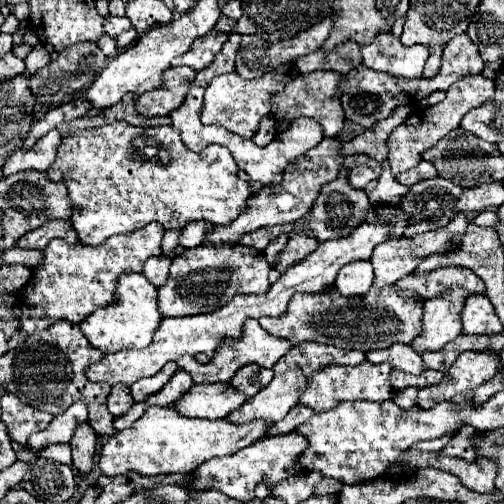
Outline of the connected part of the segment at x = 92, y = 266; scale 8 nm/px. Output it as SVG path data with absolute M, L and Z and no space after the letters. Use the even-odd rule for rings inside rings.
M152 222L132 234L112 236L100 246L70 246L64 240L52 240L44 250L44 264L32 274L26 284L26 298L22 302L20 326L26 334L48 328L56 320L70 320L80 324L96 308L112 302L116 280L122 272L142 272L142 264L150 256L160 256L160 242L164 228Z

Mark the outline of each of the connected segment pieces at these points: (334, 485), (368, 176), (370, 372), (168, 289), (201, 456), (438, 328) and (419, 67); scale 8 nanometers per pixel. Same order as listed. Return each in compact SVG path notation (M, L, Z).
M324 478L324 480L316 486L314 494L336 494L336 492L340 492L340 488L342 488L342 486L344 486L344 484L340 484L340 480Z
M356 166L348 172L348 182L352 184L352 188L358 188L358 190L362 190L374 178L376 178L376 174L368 166Z
M362 362L356 366L340 366L340 364L330 364L328 368L320 368L320 372L314 372L312 378L308 378L308 386L298 398L298 404L304 404L312 408L314 412L326 412L336 408L342 400L370 400L370 402L384 402L390 400L394 390L390 384L390 372L392 366L388 362L384 364L370 364Z
M204 244L178 254L172 260L168 282L158 288L158 308L164 316L192 316L212 312L228 304L228 298L236 294L264 294L270 288L268 282L270 264L264 254L250 246L212 246Z
M148 406L132 428L120 430L106 440L98 458L98 470L104 476L120 476L124 472L140 472L142 476L192 472L198 464L210 458L230 456L264 438L268 426L270 424L264 420L230 424L226 420L186 418L172 406Z
M462 288L446 290L442 296L426 300L422 316L422 332L410 344L414 352L440 350L450 340L460 336L460 312L468 294Z
M390 32L380 34L378 40L368 46L360 46L360 52L368 68L400 78L420 78L428 60L428 48L422 44L404 46Z

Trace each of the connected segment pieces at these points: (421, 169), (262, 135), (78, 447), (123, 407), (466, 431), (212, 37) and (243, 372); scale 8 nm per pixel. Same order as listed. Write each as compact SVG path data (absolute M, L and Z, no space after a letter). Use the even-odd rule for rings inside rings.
M420 160L420 164L418 164L416 168L412 168L412 170L404 172L404 174L400 174L400 176L396 176L396 178L398 178L398 182L402 182L402 184L406 184L406 186L412 186L412 184L416 184L416 182L434 178L436 174L438 174L438 172L436 172L436 168L432 166L432 162Z
M266 116L262 122L260 122L260 128L256 132L256 136L252 138L253 142L258 146L266 146L268 140L272 140L276 136L276 128L274 128L274 120L270 116Z
M84 422L76 428L70 448L72 448L72 462L80 472L90 472L94 466L94 450L98 444L98 436L90 422Z
M116 384L112 386L112 392L108 396L108 410L114 418L122 416L124 412L128 412L132 406L132 396L130 396L130 388L126 384Z
M468 426L460 428L460 430L450 438L450 442L440 450L440 454L444 454L444 456L458 456L458 458L462 458L462 460L472 462L472 460L474 460L474 452L472 452L470 448L472 448L472 434L474 434L474 432L476 432L476 430L474 430L474 428L468 428Z
M216 30L208 32L206 36L196 40L196 44L192 44L192 48L184 56L178 56L176 60L172 60L172 66L190 66L194 70L202 70L210 66L214 60L214 54L224 46L224 40L228 40L228 36L230 34L216 32Z
M246 364L232 376L228 384L238 392L244 392L244 396L252 398L270 382L270 378L272 378L272 370L266 370L258 364Z

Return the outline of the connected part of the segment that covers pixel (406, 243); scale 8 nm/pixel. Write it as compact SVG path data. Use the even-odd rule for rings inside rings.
M458 214L446 228L436 230L436 232L426 232L420 236L412 236L412 238L398 238L398 240L386 240L382 244L378 244L372 252L370 264L374 268L374 288L384 288L390 284L396 284L400 278L412 274L416 270L416 266L430 254L438 254L438 252L454 252L460 246L460 240L464 236L468 228L468 218L464 214Z

